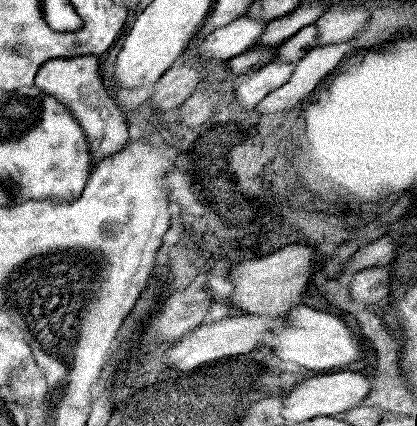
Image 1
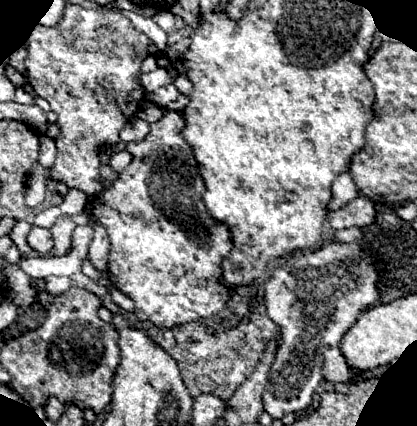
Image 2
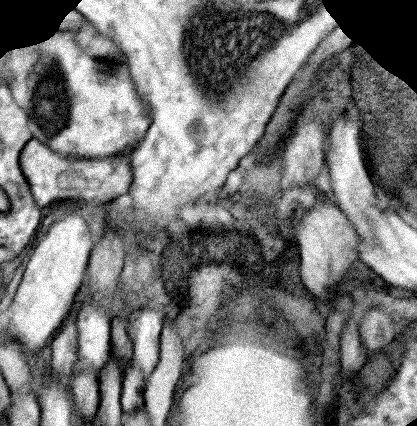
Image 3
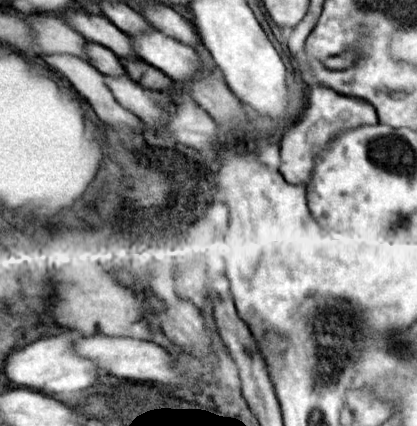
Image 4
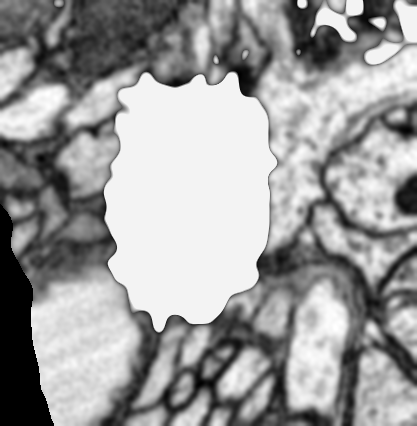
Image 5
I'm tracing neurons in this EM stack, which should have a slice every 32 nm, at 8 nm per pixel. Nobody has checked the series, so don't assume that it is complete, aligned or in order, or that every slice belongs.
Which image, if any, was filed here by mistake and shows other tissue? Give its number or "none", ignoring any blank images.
2

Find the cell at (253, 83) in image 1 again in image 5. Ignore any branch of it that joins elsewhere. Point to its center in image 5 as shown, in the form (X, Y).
(196, 343)

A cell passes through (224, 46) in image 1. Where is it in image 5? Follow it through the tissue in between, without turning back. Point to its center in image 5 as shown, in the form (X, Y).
(251, 362)

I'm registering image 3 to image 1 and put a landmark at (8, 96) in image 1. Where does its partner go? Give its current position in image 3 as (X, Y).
(30, 110)

